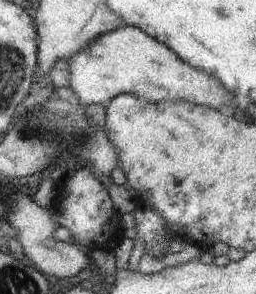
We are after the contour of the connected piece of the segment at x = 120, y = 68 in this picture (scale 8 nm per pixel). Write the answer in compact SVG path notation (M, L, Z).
M136 27L118 28L114 32L94 38L91 44L88 44L81 52L76 52L76 56L72 56L67 63L68 72L70 72L70 88L78 96L81 105L84 106L96 104L106 106L120 94L132 94L149 102L188 100L188 102L194 102L196 105L234 115L231 109L236 104L235 96L228 92L214 76L190 67L190 64L186 64L185 61L175 56L170 48L166 48L166 44L154 40L152 36L148 36Z

